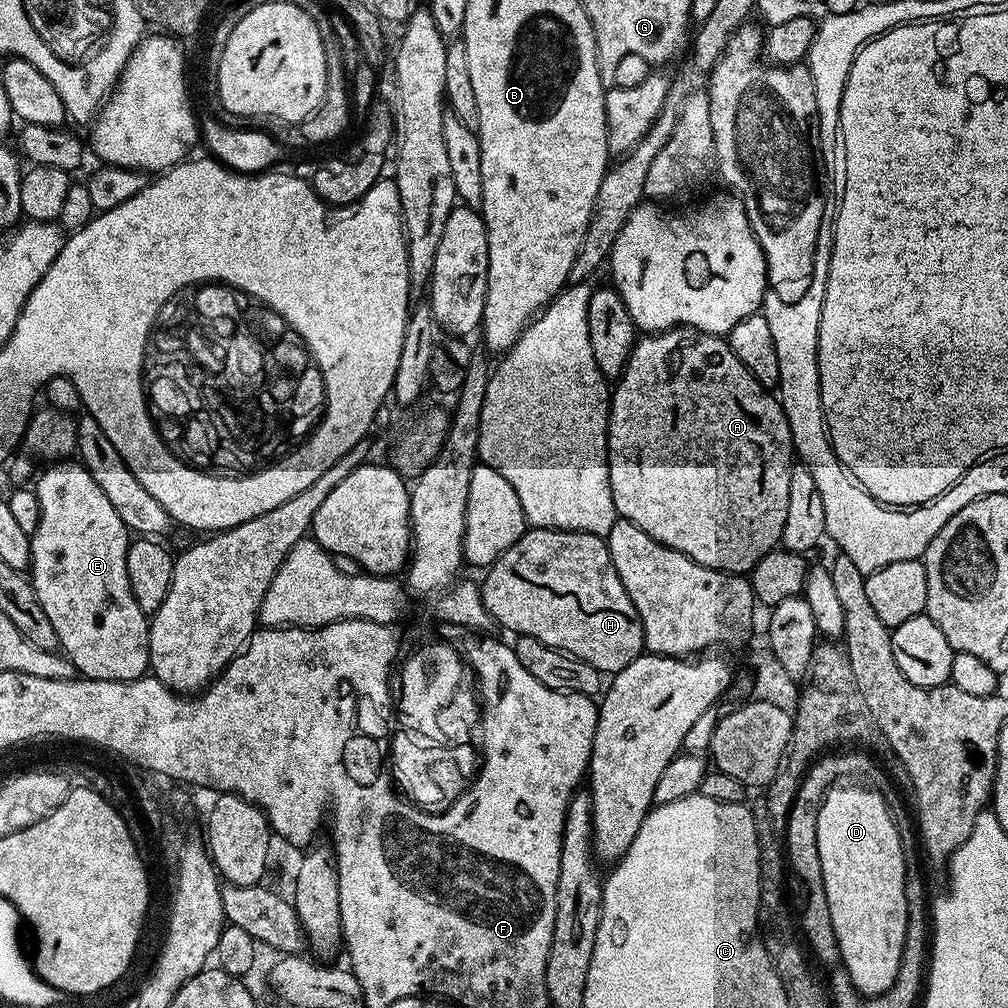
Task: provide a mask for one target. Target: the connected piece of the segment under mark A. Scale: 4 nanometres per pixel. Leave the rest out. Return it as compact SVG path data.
M682 327L644 334L637 339L623 375L611 389L608 405L608 473L619 519L629 520L659 544L678 550L702 566L716 568L719 572L748 574L761 558L780 544L782 526L786 522L786 502L790 502L790 474L793 467L792 435L779 399L769 389L763 388L752 377L750 370L742 366L742 362L738 362L727 339Z

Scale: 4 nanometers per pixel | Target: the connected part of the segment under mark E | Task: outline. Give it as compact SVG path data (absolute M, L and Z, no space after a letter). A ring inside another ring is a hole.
M56 462L44 473L37 475L34 480L34 491L36 501L40 507L40 525L36 527L36 533L31 536L32 559L30 565L30 581L32 588L36 592L37 600L46 612L46 617L50 618L50 623L57 631L59 647L63 655L71 660L75 671L81 677L90 680L136 680L139 676L145 675L149 671L148 663L148 625L149 617L138 606L134 594L130 590L130 578L126 574L126 554L130 543L130 533L122 518L118 518L118 510L110 506L110 498L102 494L102 486L90 478L90 474L84 469L84 465L79 462Z

